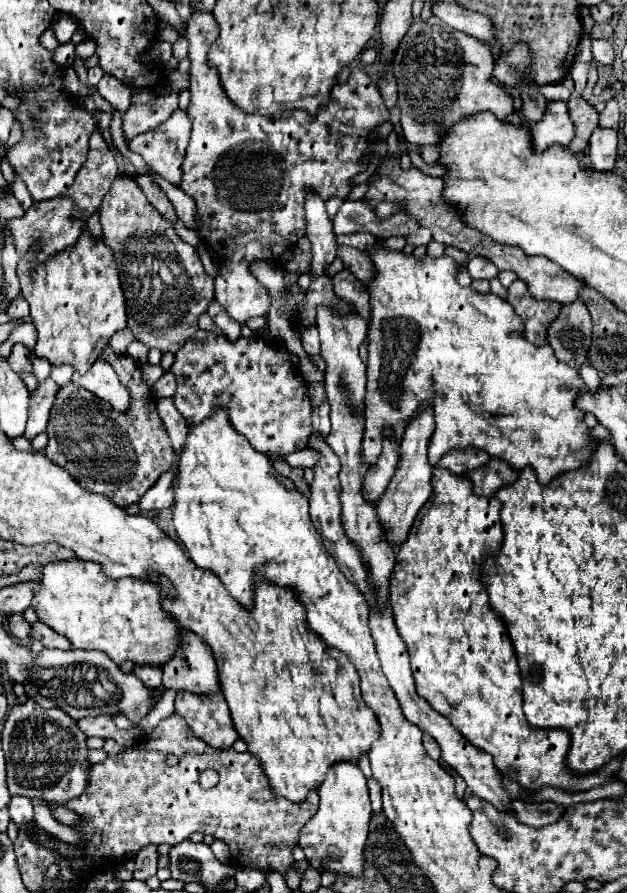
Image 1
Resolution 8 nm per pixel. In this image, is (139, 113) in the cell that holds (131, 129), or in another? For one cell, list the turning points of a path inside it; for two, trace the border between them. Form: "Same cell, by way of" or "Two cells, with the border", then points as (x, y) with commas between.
Same cell, by way of (129, 119)

